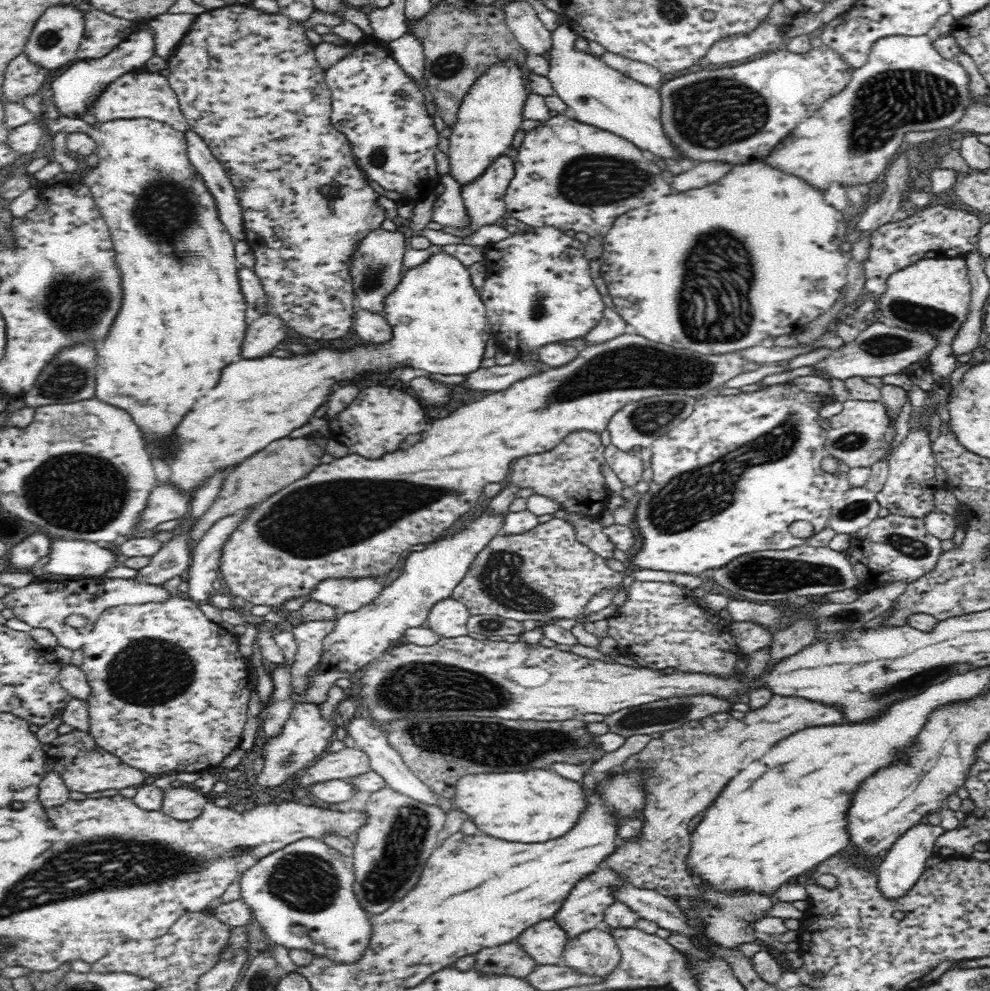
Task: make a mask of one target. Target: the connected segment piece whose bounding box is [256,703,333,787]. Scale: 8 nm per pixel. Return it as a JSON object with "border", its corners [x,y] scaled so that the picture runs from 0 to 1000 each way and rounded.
{"border":[[[299,709],[296,720],[285,737],[285,741],[269,745],[269,753],[265,755],[263,763],[267,765],[267,775],[261,781],[261,790],[267,794],[277,794],[289,789],[301,781],[301,777],[309,775],[312,769],[317,768],[323,761],[327,761],[333,753],[335,745],[335,733],[331,727],[324,725],[324,720],[319,710]]]}

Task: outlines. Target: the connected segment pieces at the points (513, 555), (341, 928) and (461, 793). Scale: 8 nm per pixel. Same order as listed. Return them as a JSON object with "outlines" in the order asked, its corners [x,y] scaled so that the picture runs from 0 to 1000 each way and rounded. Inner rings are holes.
{"outlines":[[[[559,523],[543,528],[527,540],[503,540],[483,557],[479,567],[465,589],[459,593],[457,603],[465,606],[476,621],[495,620],[513,626],[541,626],[545,630],[560,628],[565,624],[582,624],[589,618],[594,606],[604,597],[628,589],[632,579],[612,570],[611,563],[598,557],[582,541],[580,532],[571,523]]],[[[305,846],[264,866],[257,874],[246,878],[242,886],[243,906],[257,920],[269,945],[279,954],[290,958],[303,957],[317,965],[329,965],[342,973],[362,971],[374,951],[375,922],[363,913],[358,902],[359,889],[357,866],[346,863],[337,855],[318,846]]],[[[539,776],[531,779],[504,779],[485,780],[467,783],[461,789],[459,805],[456,806],[456,813],[469,818],[472,825],[479,827],[483,837],[493,844],[499,844],[507,848],[517,850],[552,850],[558,846],[564,846],[580,836],[586,821],[592,817],[591,795],[588,790],[569,785],[557,776]]]]}

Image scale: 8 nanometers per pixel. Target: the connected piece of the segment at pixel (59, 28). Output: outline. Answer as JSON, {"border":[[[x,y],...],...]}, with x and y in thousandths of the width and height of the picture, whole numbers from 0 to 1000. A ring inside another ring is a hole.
{"border":[[[75,2],[71,5],[51,6],[36,22],[32,36],[24,48],[28,60],[34,66],[40,66],[40,68],[51,71],[61,69],[71,61],[75,61],[77,52],[81,48],[81,42],[85,38],[85,26],[87,26],[85,14],[86,11],[79,9]]]}

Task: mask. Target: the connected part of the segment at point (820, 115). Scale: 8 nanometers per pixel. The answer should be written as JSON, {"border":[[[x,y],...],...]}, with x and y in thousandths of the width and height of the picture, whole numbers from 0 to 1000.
{"border":[[[954,14],[943,26],[931,36],[895,36],[881,44],[877,61],[873,67],[861,71],[861,79],[857,87],[846,95],[833,101],[822,117],[804,127],[792,143],[789,143],[778,157],[774,157],[774,165],[782,168],[792,175],[804,177],[822,186],[824,191],[833,194],[841,184],[858,189],[873,184],[877,186],[885,182],[900,165],[901,159],[909,153],[913,137],[917,133],[935,133],[935,131],[952,131],[968,125],[982,107],[980,96],[980,75],[967,61],[958,61],[942,45],[945,34],[959,31],[965,22],[960,14]]]}

